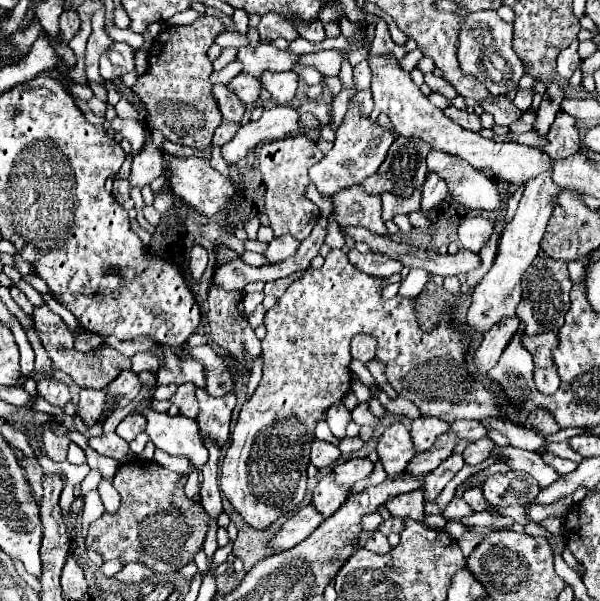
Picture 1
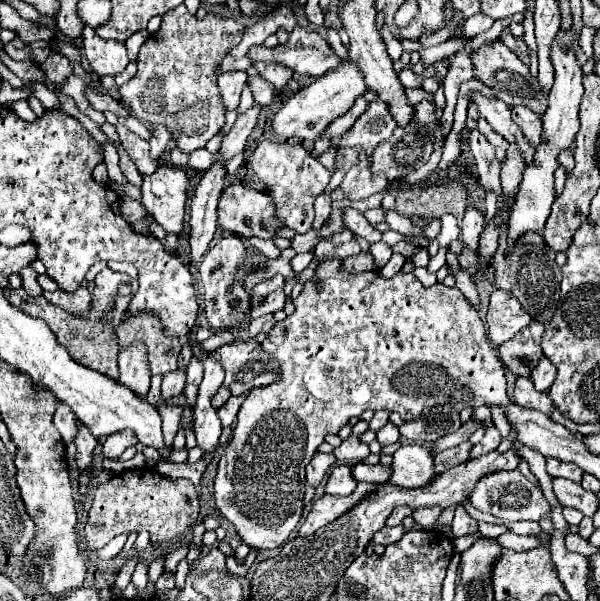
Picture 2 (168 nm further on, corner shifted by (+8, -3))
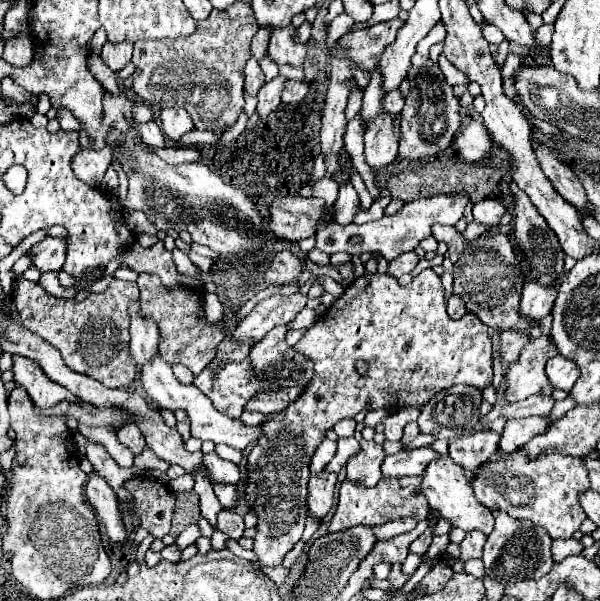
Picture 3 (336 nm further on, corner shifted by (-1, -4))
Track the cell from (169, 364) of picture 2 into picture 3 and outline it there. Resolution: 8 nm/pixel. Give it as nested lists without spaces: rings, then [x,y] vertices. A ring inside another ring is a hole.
[[[138,273],[138,287],[140,287],[140,315],[152,319],[160,331],[160,357],[174,365],[182,363],[194,375],[198,375],[214,357],[216,345],[224,339],[220,331],[220,323],[206,325],[204,323],[204,299],[202,293],[188,293],[188,289],[176,289],[176,293],[168,293],[160,279],[152,273]]]

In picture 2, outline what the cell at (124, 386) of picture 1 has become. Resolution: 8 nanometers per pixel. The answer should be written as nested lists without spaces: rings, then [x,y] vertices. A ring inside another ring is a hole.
[[[129,344],[119,350],[119,382],[127,388],[135,390],[139,396],[147,396],[149,392],[149,362],[147,362],[147,346],[145,344]]]

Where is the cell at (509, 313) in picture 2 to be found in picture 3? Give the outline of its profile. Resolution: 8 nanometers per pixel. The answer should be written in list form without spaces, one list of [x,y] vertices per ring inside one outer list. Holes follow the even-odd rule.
[[[528,281],[520,297],[520,315],[532,321],[540,321],[542,317],[550,315],[554,299],[556,299],[556,289],[544,289],[544,285]]]

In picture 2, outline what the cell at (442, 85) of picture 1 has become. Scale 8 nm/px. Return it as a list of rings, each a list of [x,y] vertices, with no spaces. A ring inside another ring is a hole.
[[[383,26],[382,30],[380,31],[380,35],[382,36],[382,40],[386,45],[390,58],[393,61],[398,60],[400,58],[400,53],[403,52],[400,41],[391,34],[386,26]]]

